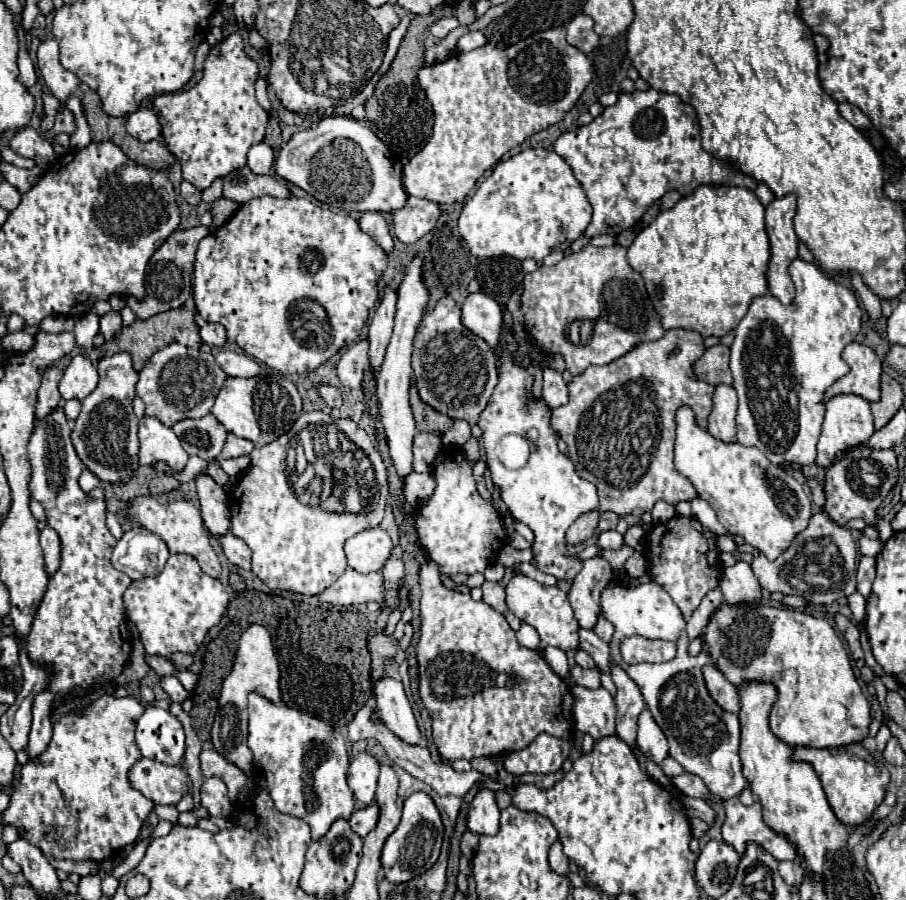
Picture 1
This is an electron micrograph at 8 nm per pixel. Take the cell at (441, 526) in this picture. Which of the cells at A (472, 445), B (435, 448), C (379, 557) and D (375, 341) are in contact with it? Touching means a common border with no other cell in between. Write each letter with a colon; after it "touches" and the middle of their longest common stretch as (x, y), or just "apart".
A: touches (465, 458)
B: touches (436, 459)
C: apart
D: apart

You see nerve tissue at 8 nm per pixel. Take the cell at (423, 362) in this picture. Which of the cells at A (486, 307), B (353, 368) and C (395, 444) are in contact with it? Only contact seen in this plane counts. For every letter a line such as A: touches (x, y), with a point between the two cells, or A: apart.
A: touches (479, 337)
B: apart
C: touches (412, 349)

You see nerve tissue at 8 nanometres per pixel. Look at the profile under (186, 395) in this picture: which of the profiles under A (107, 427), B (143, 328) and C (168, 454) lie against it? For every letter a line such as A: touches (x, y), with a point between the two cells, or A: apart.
A: touches (135, 384)
B: touches (165, 346)
C: touches (158, 420)

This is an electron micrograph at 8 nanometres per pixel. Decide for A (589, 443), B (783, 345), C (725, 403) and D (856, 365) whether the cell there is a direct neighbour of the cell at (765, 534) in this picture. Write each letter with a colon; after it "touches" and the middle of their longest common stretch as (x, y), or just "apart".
A: touches (674, 443)
B: touches (762, 450)
C: touches (718, 437)
D: apart

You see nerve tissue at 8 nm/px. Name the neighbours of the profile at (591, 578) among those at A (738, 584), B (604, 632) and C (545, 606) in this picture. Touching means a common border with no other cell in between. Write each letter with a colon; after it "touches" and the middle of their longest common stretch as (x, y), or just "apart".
A: apart
B: touches (597, 622)
C: touches (573, 611)

